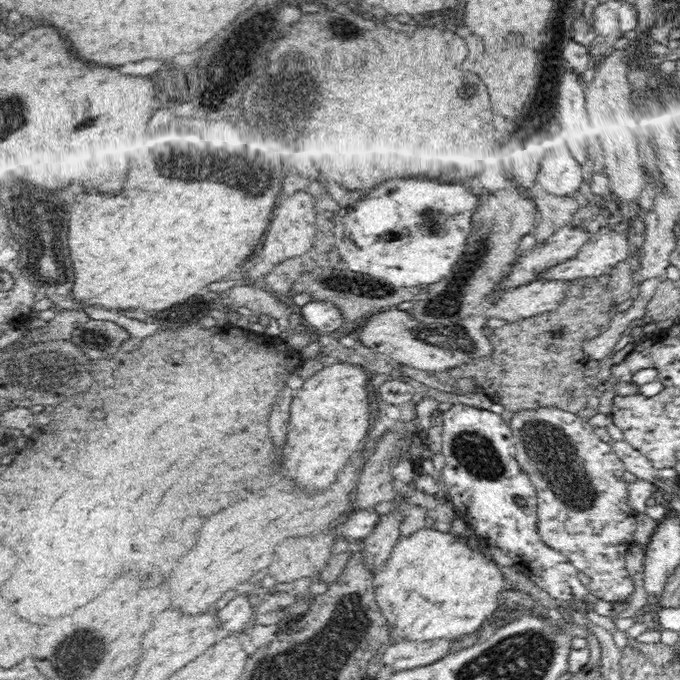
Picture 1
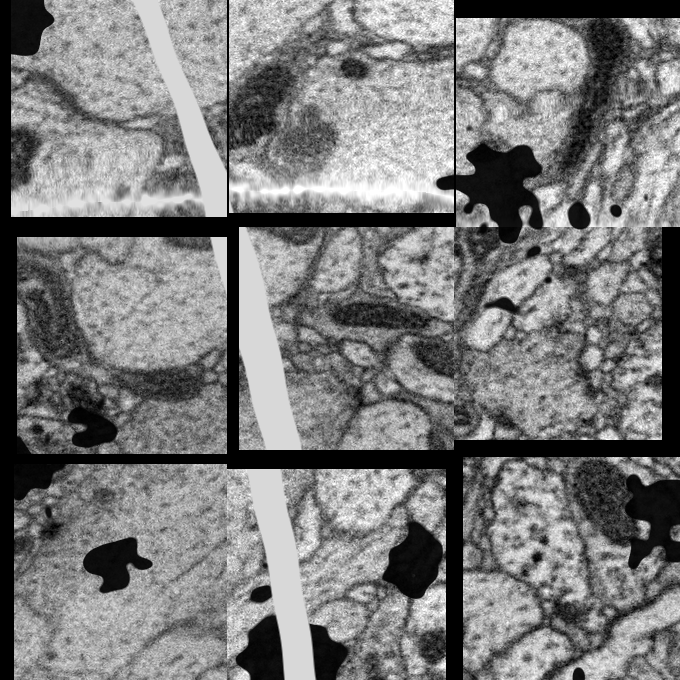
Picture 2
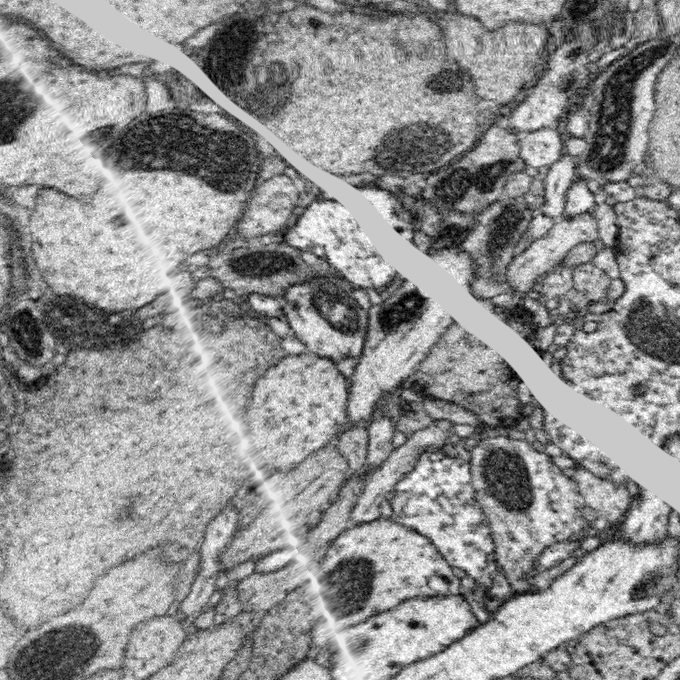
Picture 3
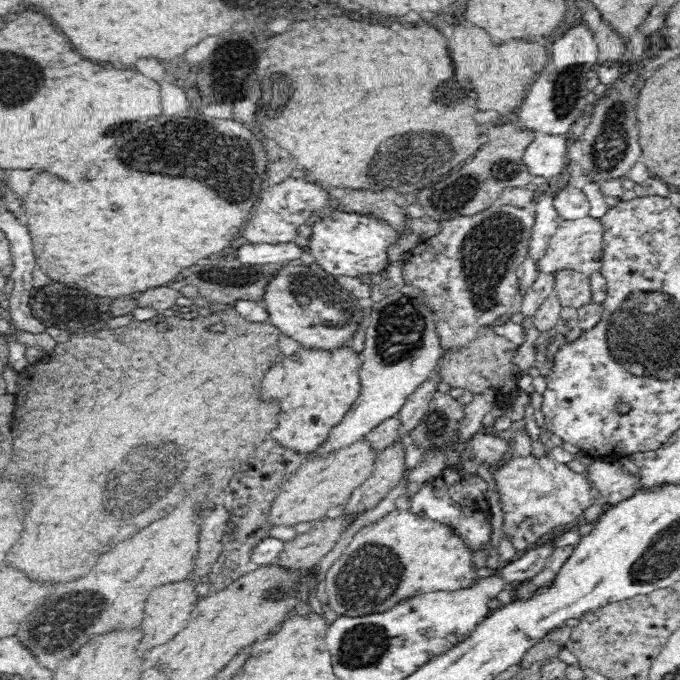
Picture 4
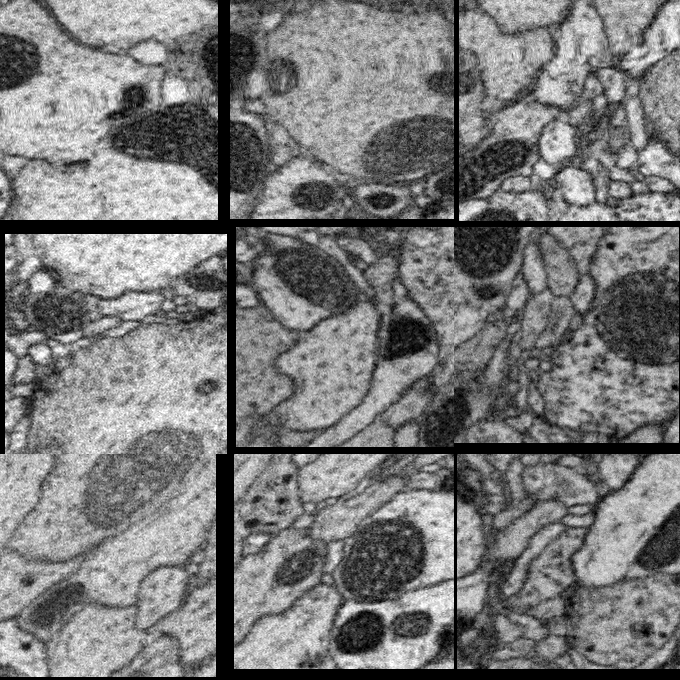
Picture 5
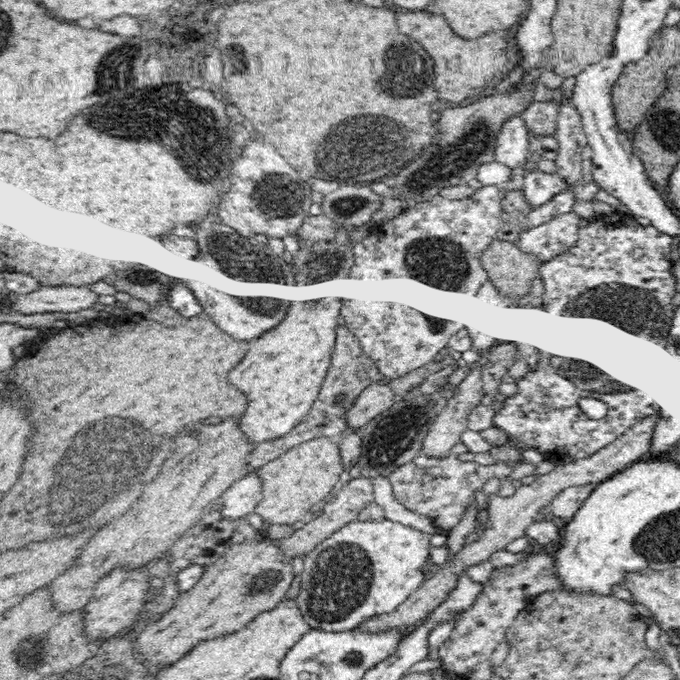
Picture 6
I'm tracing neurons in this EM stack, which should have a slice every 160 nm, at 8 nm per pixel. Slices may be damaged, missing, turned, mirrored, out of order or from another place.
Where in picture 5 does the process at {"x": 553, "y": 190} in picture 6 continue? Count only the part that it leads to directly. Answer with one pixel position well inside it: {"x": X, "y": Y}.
{"x": 575, "y": 182}

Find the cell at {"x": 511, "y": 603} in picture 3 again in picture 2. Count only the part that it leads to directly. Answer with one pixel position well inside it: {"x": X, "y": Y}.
{"x": 632, "y": 635}

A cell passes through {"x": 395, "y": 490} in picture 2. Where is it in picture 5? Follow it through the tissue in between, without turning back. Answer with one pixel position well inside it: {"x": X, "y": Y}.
{"x": 332, "y": 367}

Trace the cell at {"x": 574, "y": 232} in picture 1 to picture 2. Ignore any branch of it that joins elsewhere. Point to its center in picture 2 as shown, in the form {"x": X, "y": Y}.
{"x": 507, "y": 291}

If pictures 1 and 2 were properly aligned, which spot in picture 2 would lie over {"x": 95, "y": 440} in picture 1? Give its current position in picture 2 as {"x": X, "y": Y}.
{"x": 110, "y": 531}

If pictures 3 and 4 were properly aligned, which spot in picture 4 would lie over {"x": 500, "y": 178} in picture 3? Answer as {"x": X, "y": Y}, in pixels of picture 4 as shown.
{"x": 495, "y": 195}

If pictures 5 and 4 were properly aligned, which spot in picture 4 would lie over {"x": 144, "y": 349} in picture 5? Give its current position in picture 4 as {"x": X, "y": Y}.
{"x": 140, "y": 342}

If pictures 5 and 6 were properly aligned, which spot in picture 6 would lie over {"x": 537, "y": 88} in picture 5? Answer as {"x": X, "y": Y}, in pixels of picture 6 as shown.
{"x": 488, "y": 98}

